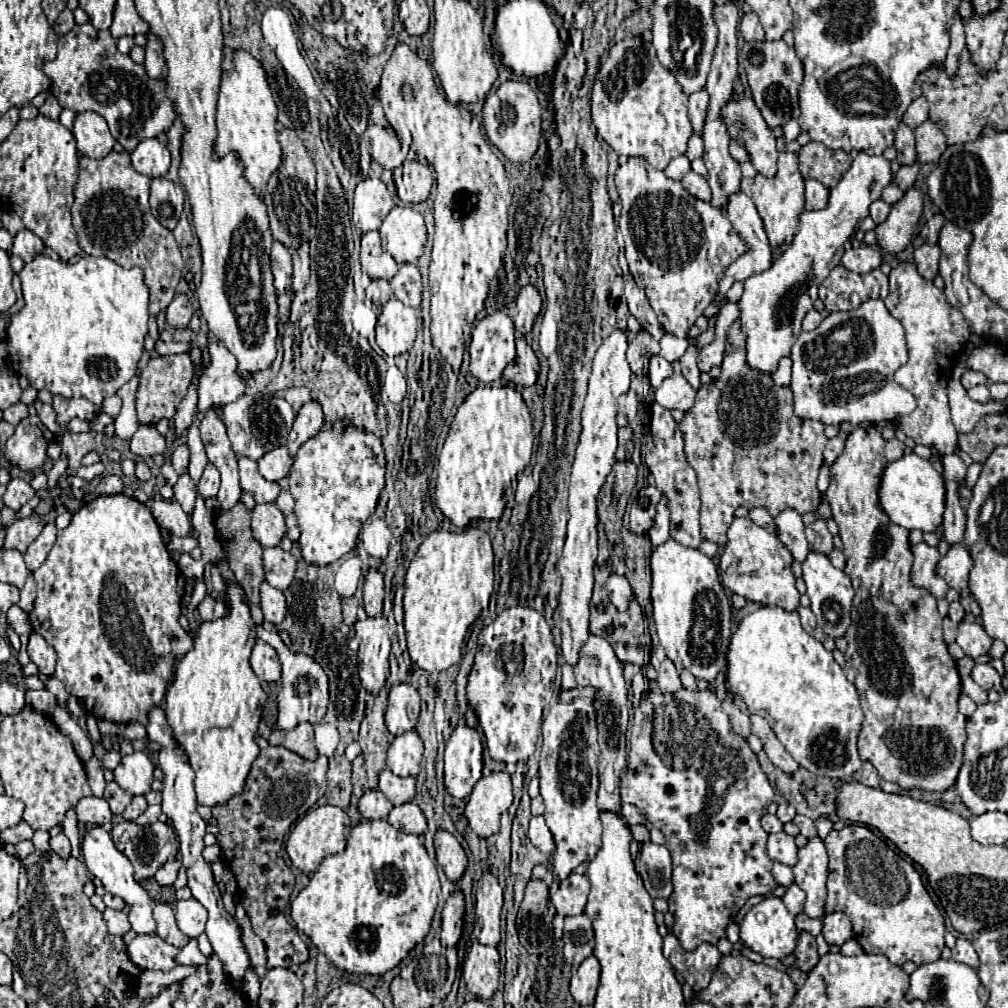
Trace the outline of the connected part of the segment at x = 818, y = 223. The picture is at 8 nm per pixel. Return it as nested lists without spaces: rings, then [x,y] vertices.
[[[864,150],[858,152],[854,158],[850,170],[844,174],[844,178],[838,182],[836,188],[832,188],[828,206],[818,212],[802,212],[800,216],[800,228],[798,234],[794,236],[790,248],[762,274],[750,276],[744,282],[744,296],[740,300],[740,314],[742,314],[742,328],[748,336],[748,364],[752,368],[758,368],[762,372],[772,374],[776,370],[776,364],[780,356],[788,356],[792,344],[796,342],[796,336],[800,336],[800,322],[808,310],[812,310],[814,300],[818,298],[818,286],[822,280],[828,276],[828,272],[840,264],[840,256],[850,248],[850,236],[854,234],[858,222],[868,216],[868,206],[880,198],[882,190],[892,182],[892,172],[890,172],[890,162],[884,156],[870,156]]]

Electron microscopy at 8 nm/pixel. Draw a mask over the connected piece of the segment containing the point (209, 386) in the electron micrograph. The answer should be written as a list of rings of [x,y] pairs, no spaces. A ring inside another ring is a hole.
[[[210,342],[206,352],[210,362],[202,366],[198,382],[198,416],[204,414],[208,404],[222,402],[222,394],[230,394],[230,402],[236,402],[246,390],[246,384],[240,384],[240,376],[236,376],[236,358],[224,344]]]

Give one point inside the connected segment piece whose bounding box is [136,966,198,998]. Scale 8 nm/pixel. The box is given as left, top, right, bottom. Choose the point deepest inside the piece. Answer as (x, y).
(150, 983)

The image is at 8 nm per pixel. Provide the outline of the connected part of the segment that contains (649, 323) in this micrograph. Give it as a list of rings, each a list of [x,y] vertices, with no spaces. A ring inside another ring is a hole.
[[[624,276],[624,282],[626,282],[626,288],[624,288],[624,296],[628,300],[628,306],[630,306],[630,312],[638,318],[640,326],[644,330],[648,330],[656,340],[660,340],[664,336],[664,328],[662,324],[658,322],[646,294],[642,290],[638,290],[638,286],[634,284],[632,276]]]

